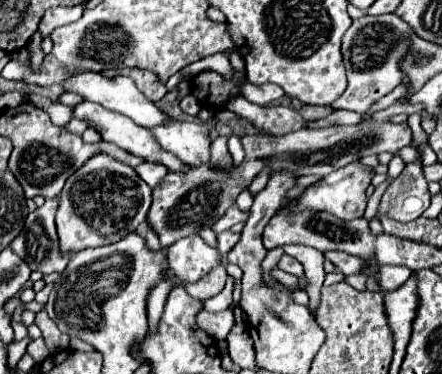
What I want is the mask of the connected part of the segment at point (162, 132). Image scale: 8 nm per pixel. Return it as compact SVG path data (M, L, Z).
M170 119L168 125L154 127L162 149L174 153L188 165L204 165L210 161L210 133L204 123L186 123L178 119Z

